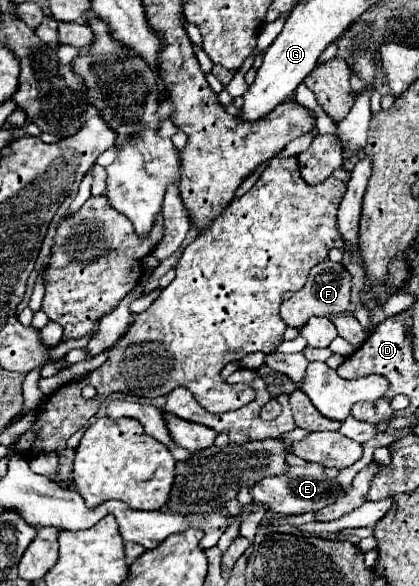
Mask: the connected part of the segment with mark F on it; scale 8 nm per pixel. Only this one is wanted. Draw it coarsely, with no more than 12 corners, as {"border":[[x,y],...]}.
{"border":[[341,263],[315,265],[279,315],[301,329],[311,317],[349,307],[351,275]]}

